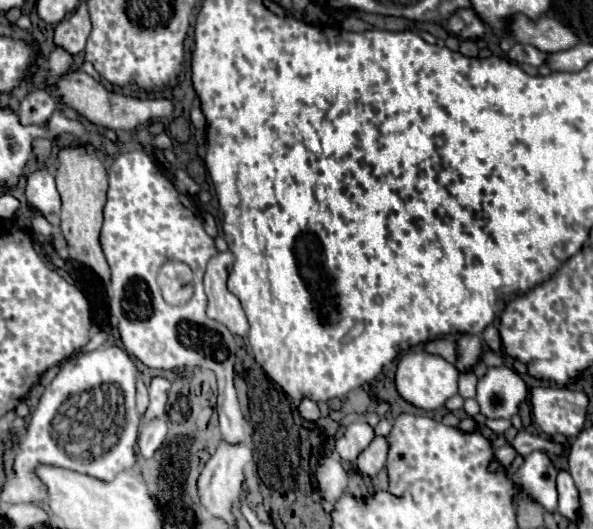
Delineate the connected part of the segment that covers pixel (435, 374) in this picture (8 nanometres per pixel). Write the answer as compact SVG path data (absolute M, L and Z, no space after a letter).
M412 351L406 353L396 369L396 391L400 393L400 397L408 403L412 403L414 407L420 407L424 411L432 411L444 405L444 401L452 395L458 393L458 369L440 359L438 355L430 355L426 351Z

